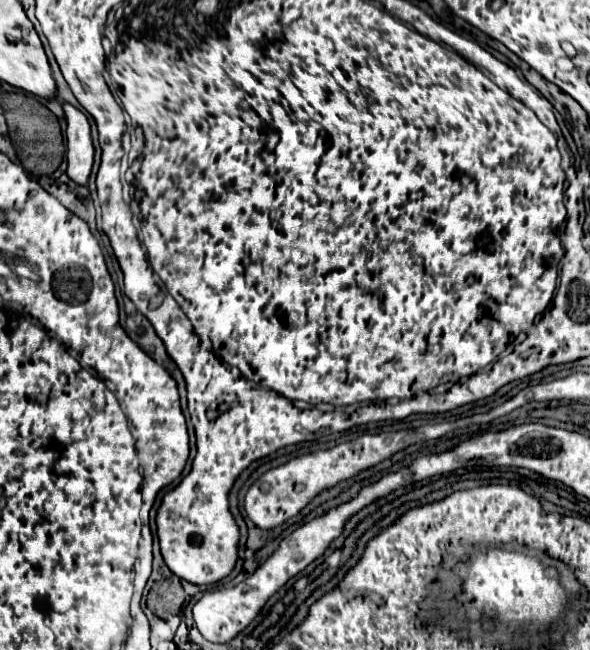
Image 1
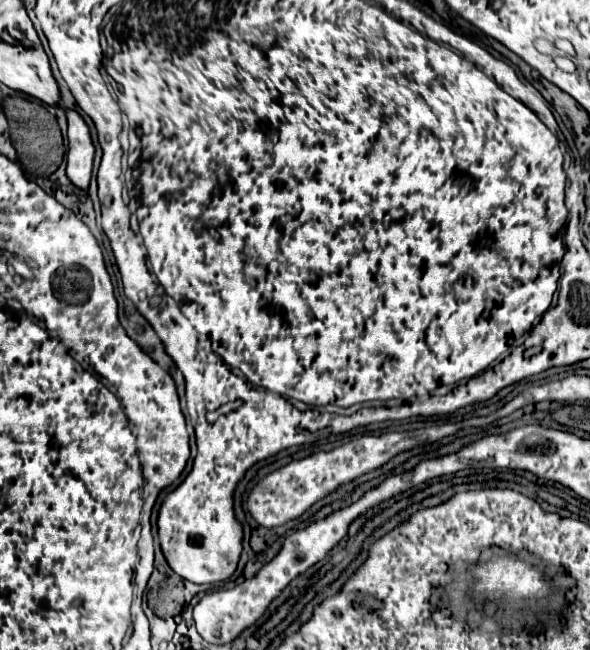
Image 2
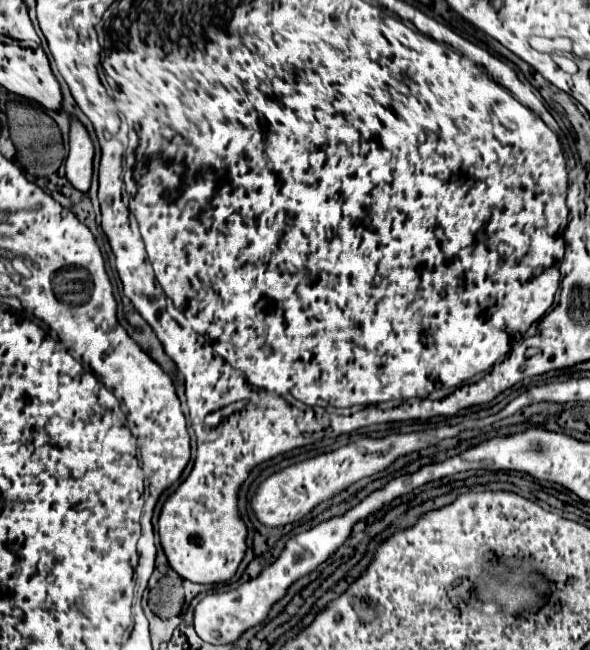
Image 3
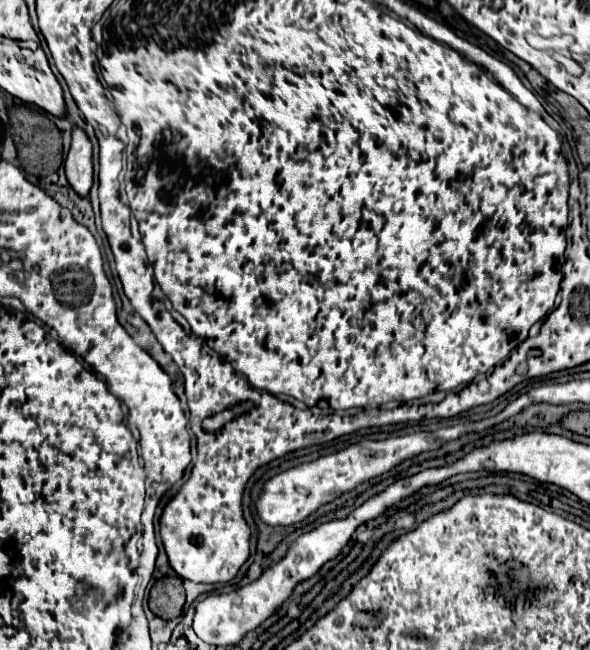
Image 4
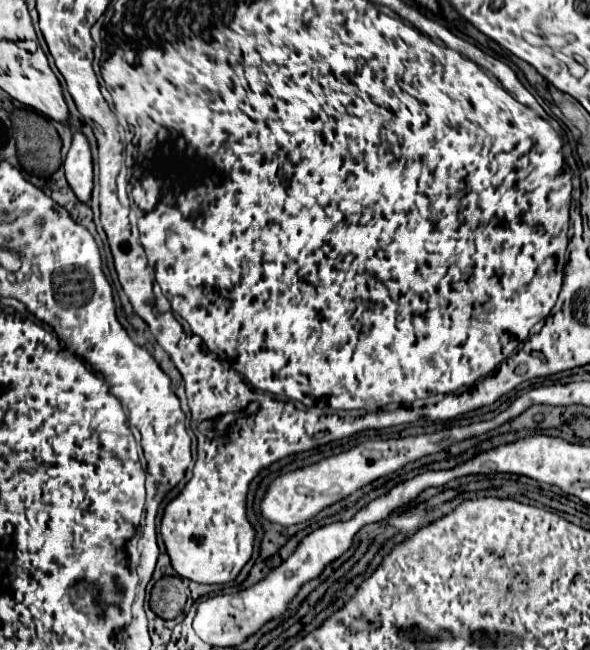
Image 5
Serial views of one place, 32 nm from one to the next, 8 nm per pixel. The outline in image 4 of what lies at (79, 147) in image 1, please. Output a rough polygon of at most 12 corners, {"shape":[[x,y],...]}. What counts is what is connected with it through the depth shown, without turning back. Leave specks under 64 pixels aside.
{"shape":[[78,126],[64,168],[70,186],[88,196],[92,142]]}

